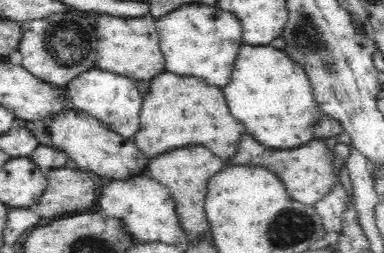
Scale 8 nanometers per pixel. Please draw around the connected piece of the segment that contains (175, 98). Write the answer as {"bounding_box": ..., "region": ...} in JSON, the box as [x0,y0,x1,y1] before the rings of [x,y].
{"bounding_box":[133,70,246,161],"region":[[[166,70],[152,80],[150,92],[143,98],[139,112],[139,130],[133,137],[135,146],[149,161],[170,150],[206,146],[226,161],[238,151],[246,128],[230,113],[223,87],[206,84],[198,77],[180,77]]]}

